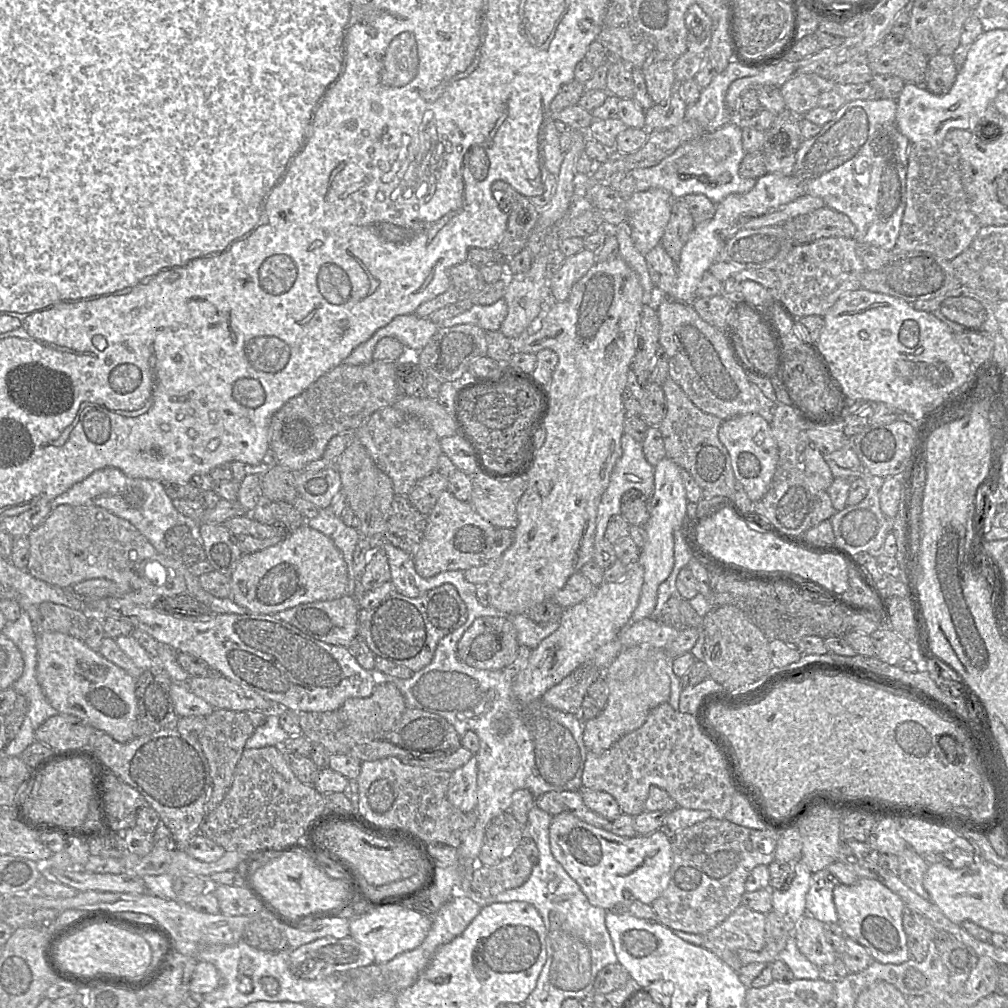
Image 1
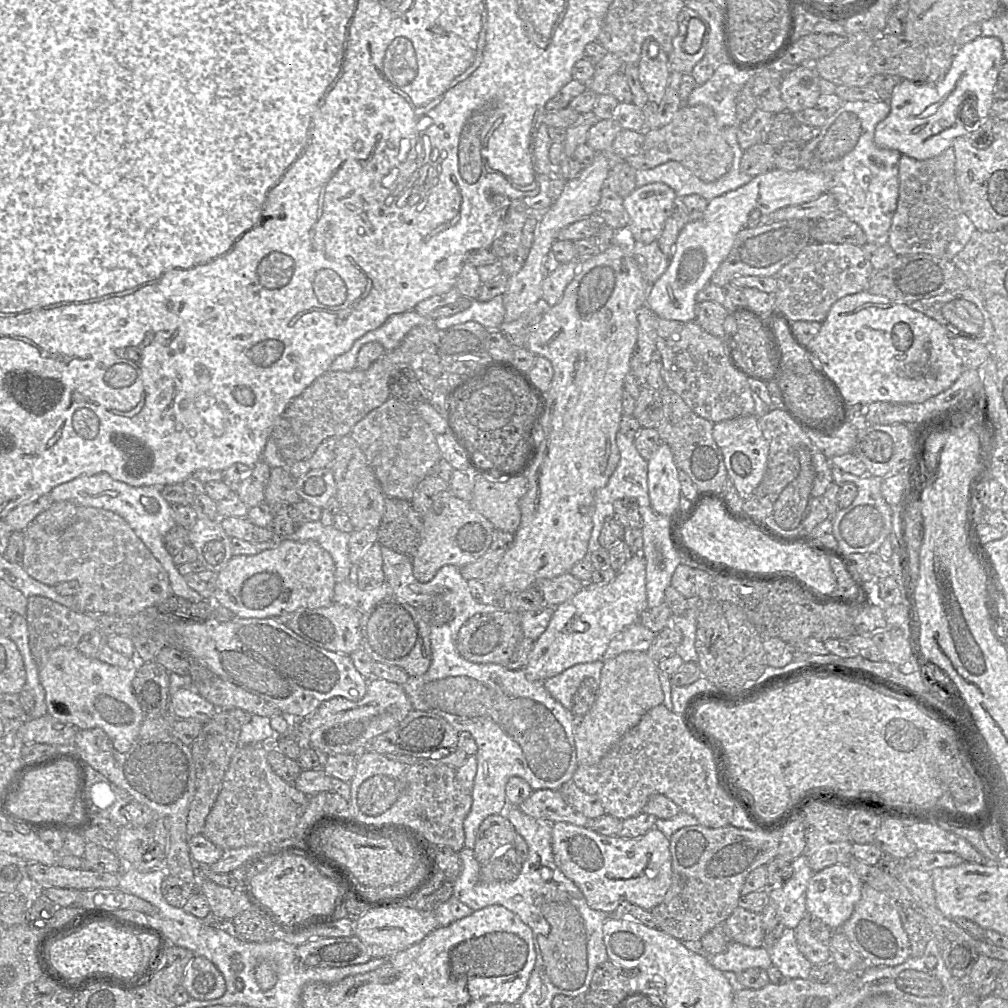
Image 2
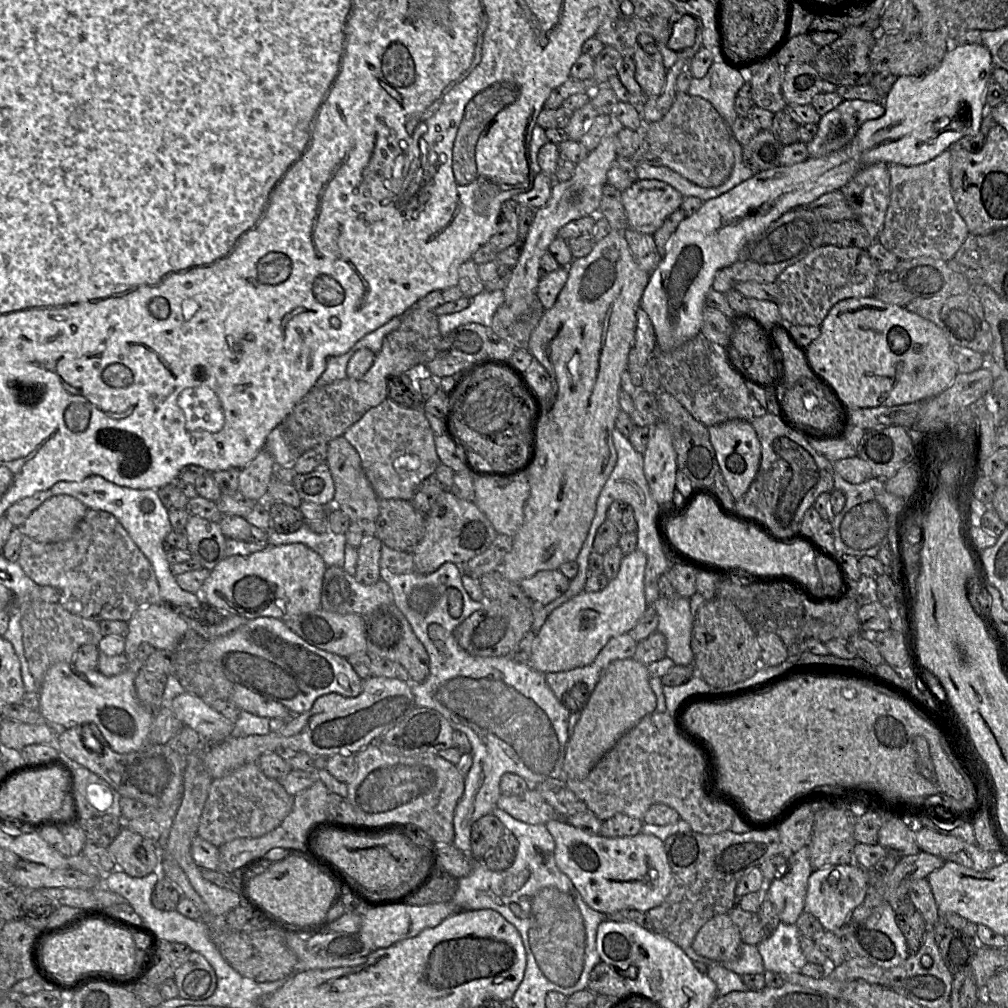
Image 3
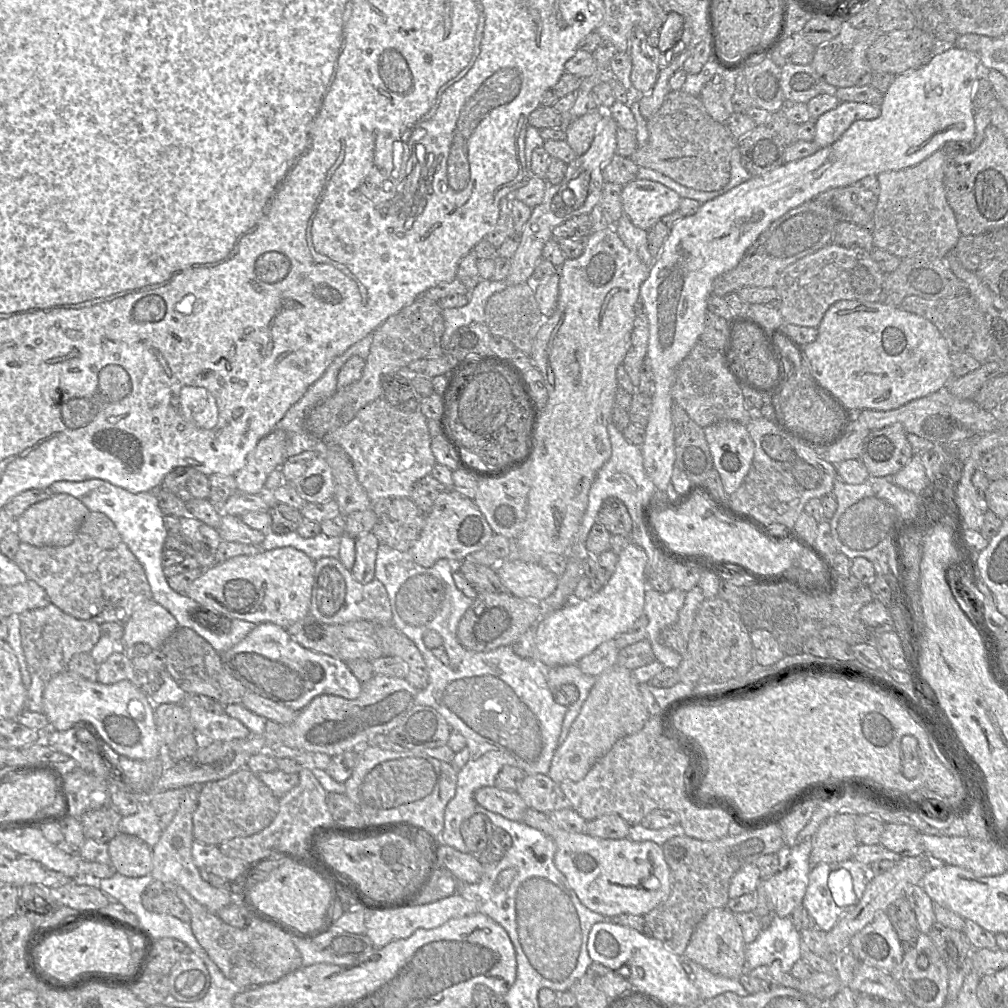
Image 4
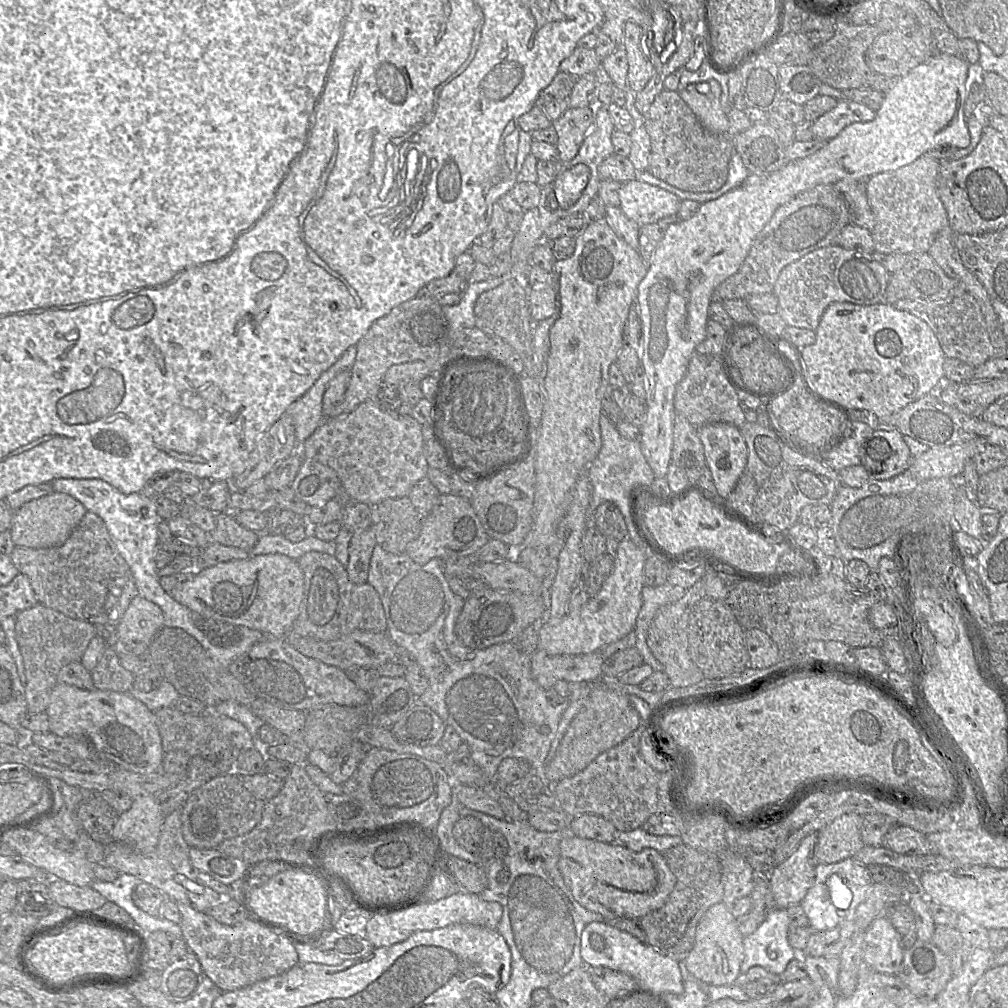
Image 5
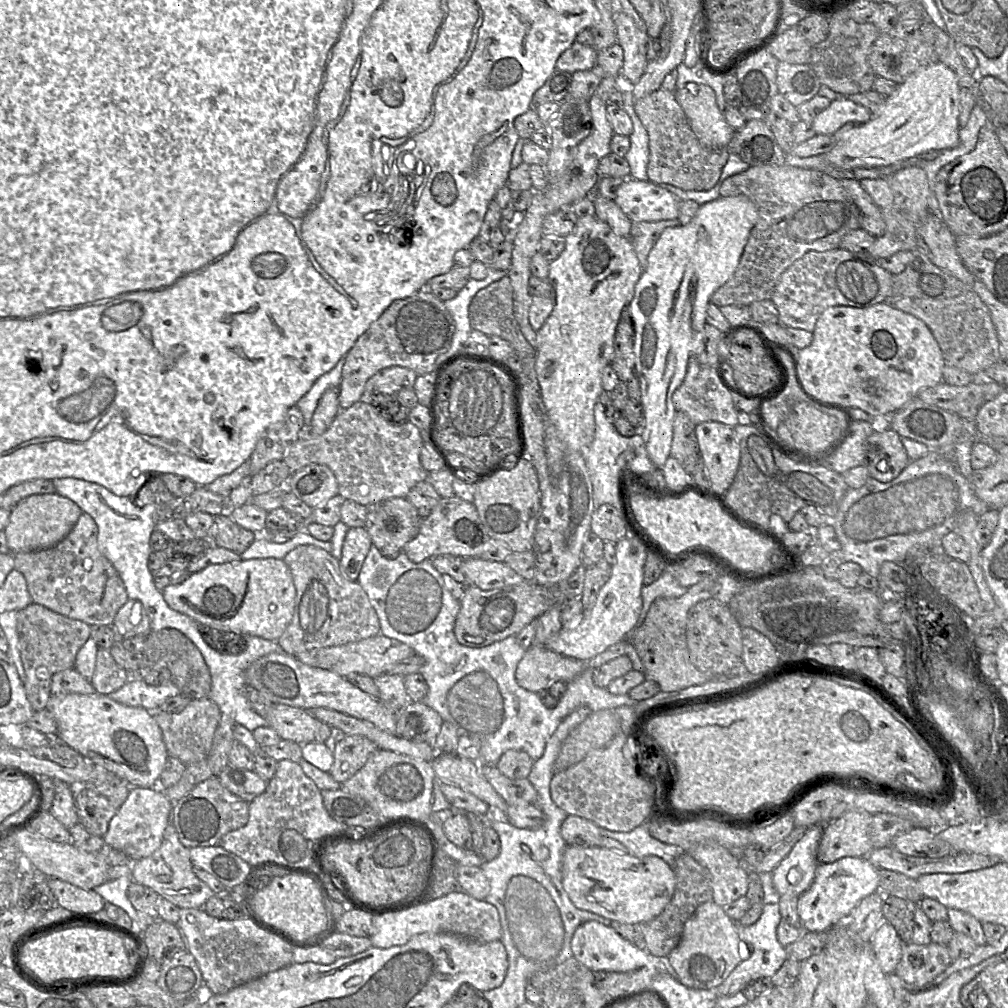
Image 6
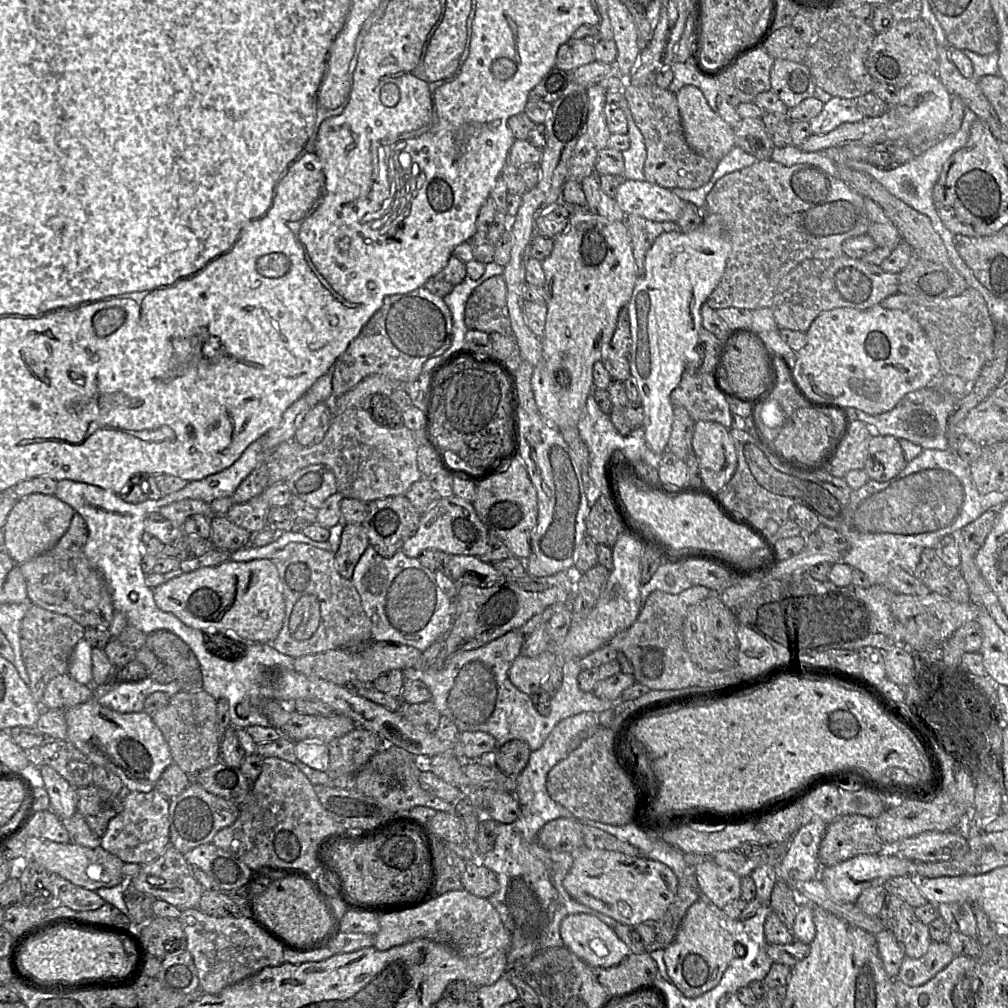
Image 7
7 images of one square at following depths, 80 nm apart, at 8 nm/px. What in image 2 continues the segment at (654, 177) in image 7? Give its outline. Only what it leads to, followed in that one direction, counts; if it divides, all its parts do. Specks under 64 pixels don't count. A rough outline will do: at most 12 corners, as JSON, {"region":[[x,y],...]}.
{"region":[[683,103],[645,130],[635,170],[676,161],[703,182],[724,176],[733,151],[713,110]]}

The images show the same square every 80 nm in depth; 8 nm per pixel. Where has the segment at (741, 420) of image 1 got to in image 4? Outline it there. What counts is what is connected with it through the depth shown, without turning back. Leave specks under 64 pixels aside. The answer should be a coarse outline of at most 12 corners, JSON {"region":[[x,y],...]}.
{"region":[[746,426],[703,429],[714,469],[731,495],[750,469]]}

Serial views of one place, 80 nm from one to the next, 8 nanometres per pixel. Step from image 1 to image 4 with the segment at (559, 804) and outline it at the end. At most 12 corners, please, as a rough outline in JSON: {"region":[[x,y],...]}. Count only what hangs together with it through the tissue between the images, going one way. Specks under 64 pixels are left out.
{"region":[[496,786],[478,789],[479,806],[522,822],[528,809],[516,791]]}

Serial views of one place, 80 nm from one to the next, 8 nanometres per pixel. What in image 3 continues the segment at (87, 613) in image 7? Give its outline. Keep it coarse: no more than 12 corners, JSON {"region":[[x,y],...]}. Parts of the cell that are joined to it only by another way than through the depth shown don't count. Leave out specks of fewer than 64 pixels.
{"region":[[112,514],[72,536],[23,535],[17,563],[59,604],[128,621],[161,602],[150,561]]}

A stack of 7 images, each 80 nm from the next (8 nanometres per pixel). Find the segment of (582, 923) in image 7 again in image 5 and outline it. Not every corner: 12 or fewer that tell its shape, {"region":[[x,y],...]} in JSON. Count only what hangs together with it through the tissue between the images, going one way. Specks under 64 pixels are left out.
{"region":[[609,924],[581,934],[588,968],[631,976],[659,997],[684,992],[682,963]]}

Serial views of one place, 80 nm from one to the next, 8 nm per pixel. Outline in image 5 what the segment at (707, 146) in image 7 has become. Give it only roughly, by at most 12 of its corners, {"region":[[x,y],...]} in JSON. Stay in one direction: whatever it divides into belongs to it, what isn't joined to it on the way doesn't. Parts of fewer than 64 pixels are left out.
{"region":[[716,80],[677,92],[707,131],[728,135]]}

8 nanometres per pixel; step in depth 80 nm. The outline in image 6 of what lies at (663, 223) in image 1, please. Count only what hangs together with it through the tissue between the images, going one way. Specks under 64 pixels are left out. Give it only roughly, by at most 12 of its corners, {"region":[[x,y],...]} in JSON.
{"region":[[626,178],[615,203],[632,222],[678,218],[681,200]]}

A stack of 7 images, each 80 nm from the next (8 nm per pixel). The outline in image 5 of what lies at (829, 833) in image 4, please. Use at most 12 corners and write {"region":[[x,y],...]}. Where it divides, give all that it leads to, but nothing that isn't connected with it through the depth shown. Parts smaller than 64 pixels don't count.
{"region":[[843,814],[817,832],[814,863],[853,858],[863,816]]}

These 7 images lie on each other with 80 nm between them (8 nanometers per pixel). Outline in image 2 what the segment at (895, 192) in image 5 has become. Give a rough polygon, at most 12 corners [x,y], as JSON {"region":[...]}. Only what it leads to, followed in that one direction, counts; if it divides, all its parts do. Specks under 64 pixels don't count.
{"region":[[952,147],[901,155],[887,244],[952,260],[976,230]]}

